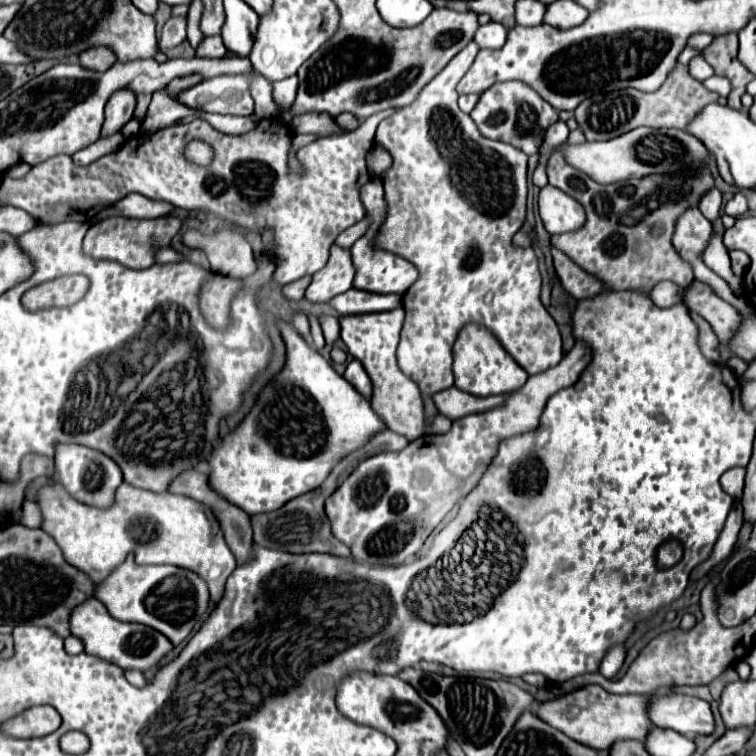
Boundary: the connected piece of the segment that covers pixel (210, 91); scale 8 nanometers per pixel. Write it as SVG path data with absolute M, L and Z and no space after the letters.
M214 77L214 81L202 81L178 95L178 101L222 115L252 115L254 101L246 91L248 77Z

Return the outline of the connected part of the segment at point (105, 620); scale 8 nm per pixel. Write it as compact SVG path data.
M98 599L84 601L84 605L78 605L78 609L74 609L74 617L70 617L70 629L72 635L84 641L88 655L114 663L124 671L126 669L146 671L158 665L160 659L172 651L172 643L162 633L138 623L120 623L108 613L106 605Z

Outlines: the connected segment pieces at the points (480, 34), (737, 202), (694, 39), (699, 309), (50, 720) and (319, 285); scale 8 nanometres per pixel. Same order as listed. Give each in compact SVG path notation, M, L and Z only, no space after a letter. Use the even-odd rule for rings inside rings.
M490 21L476 31L474 41L478 43L480 49L498 49L506 43L506 29L500 23Z
M738 191L728 203L726 203L726 207L724 207L724 213L726 215L732 215L732 217L740 217L740 215L744 215L748 211L748 201L746 201L746 197L742 195L742 191Z
M696 33L696 35L692 35L690 39L688 39L688 47L694 47L694 49L698 49L698 51L702 51L706 45L710 45L714 41L714 35L710 35L710 33Z
M692 283L684 289L684 303L688 309L706 317L706 321L716 329L714 333L720 337L720 341L730 339L726 335L732 335L738 327L738 313L734 313L734 307L720 301L714 291L702 283Z
M38 705L26 709L22 715L8 719L2 725L2 733L16 739L44 737L60 727L60 713L50 705Z
M336 243L330 249L328 263L312 275L312 283L306 289L306 299L312 303L326 303L348 291L354 283L356 267L350 257L350 249L342 249Z

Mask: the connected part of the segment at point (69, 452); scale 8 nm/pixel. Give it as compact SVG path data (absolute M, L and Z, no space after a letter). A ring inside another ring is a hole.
M58 445L54 467L56 467L54 481L58 481L66 489L66 493L70 493L74 499L100 509L108 509L114 505L116 489L122 483L122 473L118 465L110 461L110 457L82 445Z

